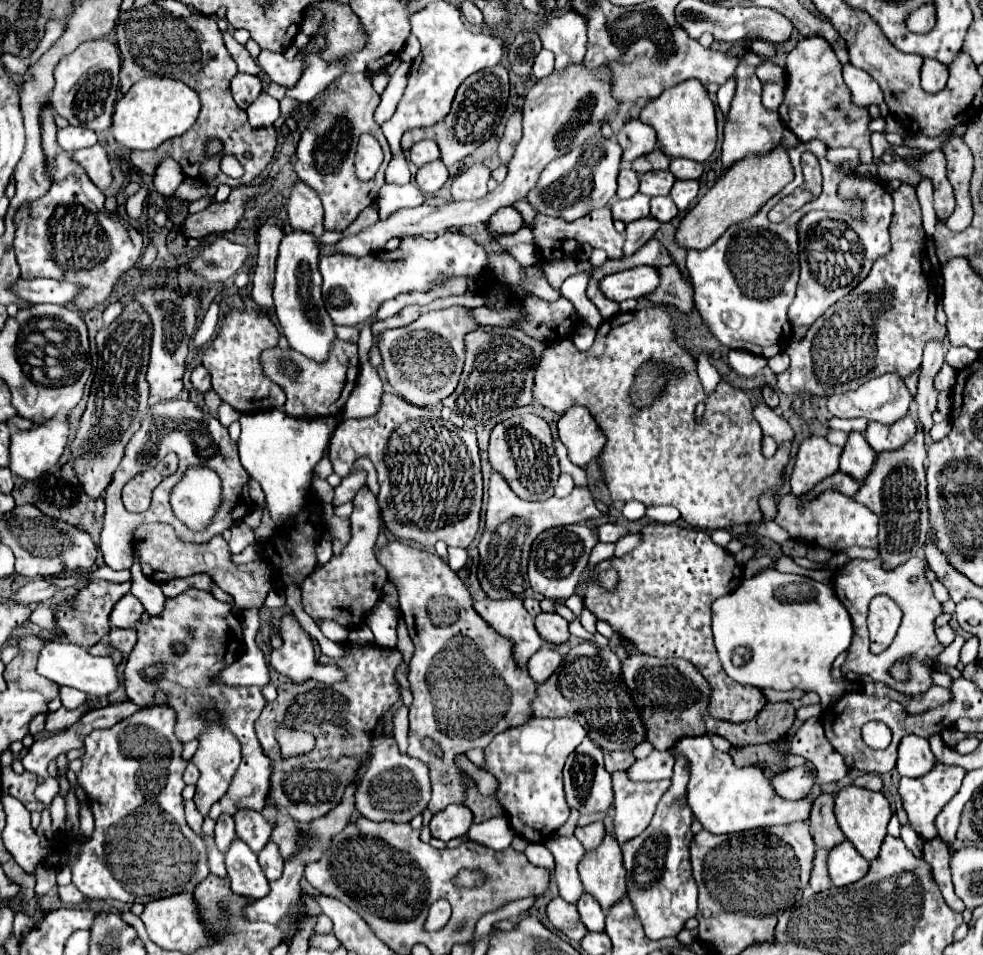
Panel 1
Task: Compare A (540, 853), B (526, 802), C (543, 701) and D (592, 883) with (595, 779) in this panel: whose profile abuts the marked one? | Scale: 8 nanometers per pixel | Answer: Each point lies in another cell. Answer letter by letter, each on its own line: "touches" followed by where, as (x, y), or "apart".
A: apart
B: touches (562, 770)
C: touches (595, 743)
D: apart

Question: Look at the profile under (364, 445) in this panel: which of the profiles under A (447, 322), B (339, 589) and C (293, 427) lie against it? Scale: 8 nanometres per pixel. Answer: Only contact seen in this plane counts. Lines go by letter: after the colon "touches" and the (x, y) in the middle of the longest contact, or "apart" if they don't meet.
A: touches (414, 404)
B: touches (379, 510)
C: touches (332, 434)

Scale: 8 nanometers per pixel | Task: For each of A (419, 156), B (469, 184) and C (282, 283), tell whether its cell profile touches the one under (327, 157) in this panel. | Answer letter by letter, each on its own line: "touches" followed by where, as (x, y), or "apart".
A: apart
B: apart
C: touches (339, 232)

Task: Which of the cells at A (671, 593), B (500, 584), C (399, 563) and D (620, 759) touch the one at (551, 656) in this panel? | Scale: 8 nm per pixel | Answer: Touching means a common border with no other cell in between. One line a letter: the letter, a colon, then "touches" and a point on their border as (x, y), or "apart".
A: apart
B: apart
C: touches (530, 676)
D: apart

